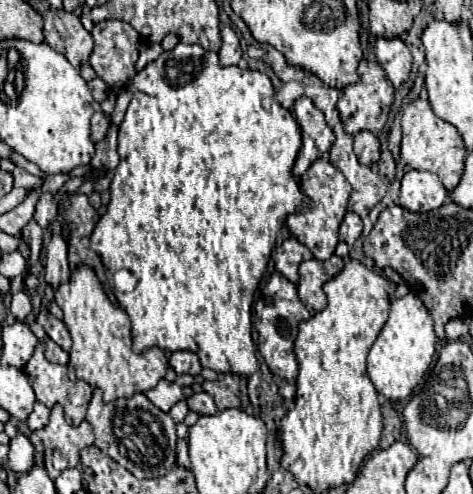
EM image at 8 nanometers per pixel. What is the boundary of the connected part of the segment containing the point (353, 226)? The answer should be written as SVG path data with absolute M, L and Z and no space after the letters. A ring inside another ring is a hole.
M347 212L339 227L339 241L344 241L352 247L361 236L362 231L363 223L361 218L354 212Z

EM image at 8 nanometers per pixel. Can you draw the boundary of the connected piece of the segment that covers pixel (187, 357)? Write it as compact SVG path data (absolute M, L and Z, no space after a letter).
M180 350L180 352L172 352L170 356L170 366L174 368L174 372L178 376L182 374L190 374L190 376L198 376L202 366L198 362L198 356L194 352L186 352L186 350Z

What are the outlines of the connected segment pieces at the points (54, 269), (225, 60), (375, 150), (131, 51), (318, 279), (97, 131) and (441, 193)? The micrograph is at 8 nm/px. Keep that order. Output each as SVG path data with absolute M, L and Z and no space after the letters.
M52 236L48 244L48 260L46 260L46 274L44 280L48 286L58 290L64 282L70 278L70 268L68 268L68 250L62 240L62 236Z
M222 28L222 46L220 46L220 66L236 66L242 58L242 48L238 42L238 36L232 28Z
M358 132L354 136L354 152L358 156L358 160L366 166L374 166L380 158L380 140L374 132Z
M104 20L104 22L94 24L90 34L92 34L94 44L96 44L94 52L90 56L90 64L96 72L96 76L102 78L110 88L120 88L136 74L134 64L138 60L138 44L140 44L138 32L122 20Z
M332 256L330 260L306 260L300 264L300 282L298 282L298 296L304 302L304 306L308 308L310 314L316 314L318 310L322 310L326 306L326 294L322 290L324 282L328 282L332 276L336 276L342 270L344 262L342 258Z
M100 110L94 112L94 116L92 116L92 142L104 140L104 136L108 132L108 126L110 126L110 122L108 122L106 114L100 112Z
M410 170L402 178L400 206L410 212L430 212L440 208L446 198L446 188L432 172Z

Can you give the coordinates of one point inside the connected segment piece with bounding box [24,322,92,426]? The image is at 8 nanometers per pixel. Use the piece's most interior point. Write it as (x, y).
(50, 381)

